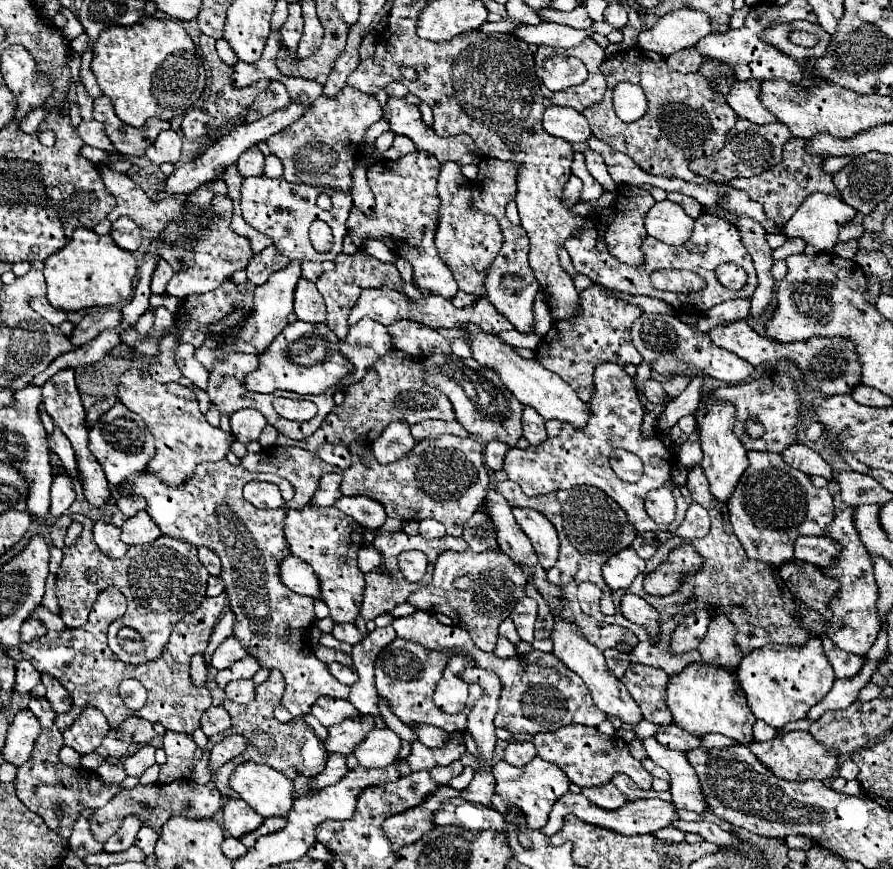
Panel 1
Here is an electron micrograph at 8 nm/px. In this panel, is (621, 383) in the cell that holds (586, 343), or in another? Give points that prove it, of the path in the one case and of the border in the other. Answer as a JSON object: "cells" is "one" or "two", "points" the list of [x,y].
{"cells":"two","points":[[589,402],[590,399],[592,399],[592,397],[594,396],[594,371],[597,369],[597,366],[607,362],[617,363],[618,365],[624,366]]}

